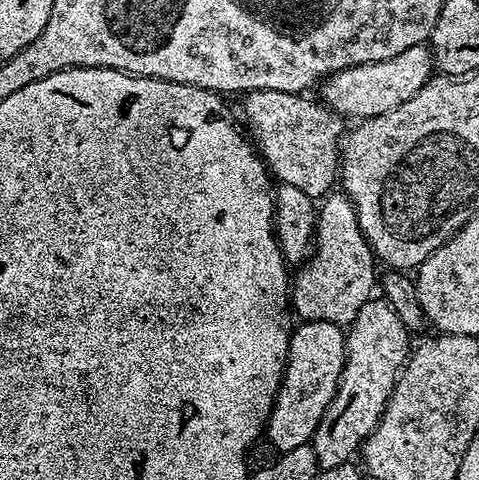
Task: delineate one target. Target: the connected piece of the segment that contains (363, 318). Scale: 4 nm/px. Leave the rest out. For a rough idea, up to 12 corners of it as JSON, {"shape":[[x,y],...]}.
{"shape":[[383,298],[346,328],[350,390],[385,408],[410,333]]}

